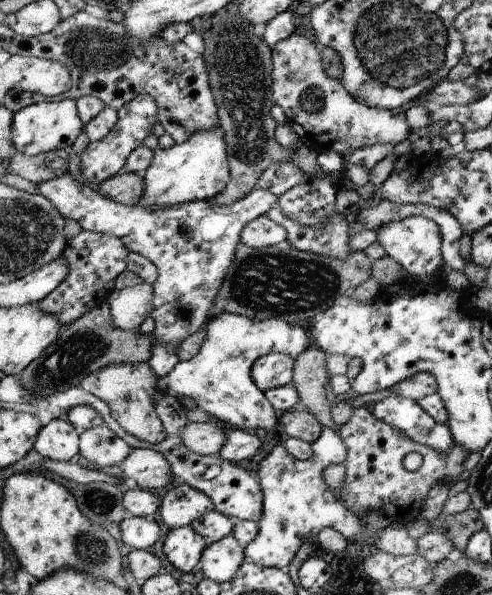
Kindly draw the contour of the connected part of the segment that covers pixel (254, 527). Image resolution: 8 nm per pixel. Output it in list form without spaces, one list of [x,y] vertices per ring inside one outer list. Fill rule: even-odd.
[[[323,428],[319,438],[311,443],[312,455],[307,460],[299,460],[285,448],[285,444],[274,446],[272,451],[260,462],[258,470],[255,473],[264,493],[264,509],[261,513],[261,519],[255,521],[234,521],[232,534],[241,545],[245,548],[245,559],[253,564],[265,568],[284,569],[289,567],[290,562],[294,559],[296,551],[304,543],[304,539],[310,533],[318,533],[322,529],[335,529],[340,535],[347,540],[350,537],[356,537],[362,533],[362,523],[358,516],[351,514],[346,506],[337,498],[334,489],[330,489],[323,479],[322,472],[324,468],[332,463],[343,463],[348,456],[347,447],[341,438],[341,434],[334,428]]]

